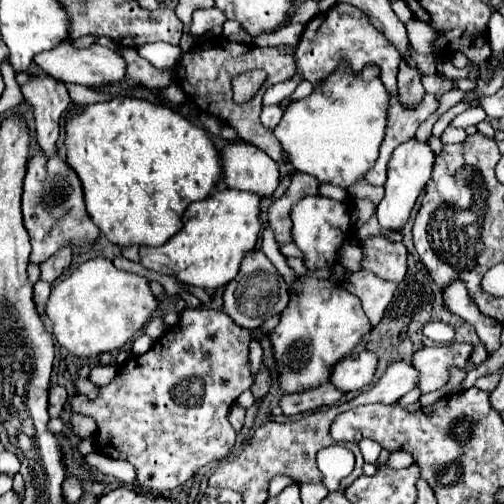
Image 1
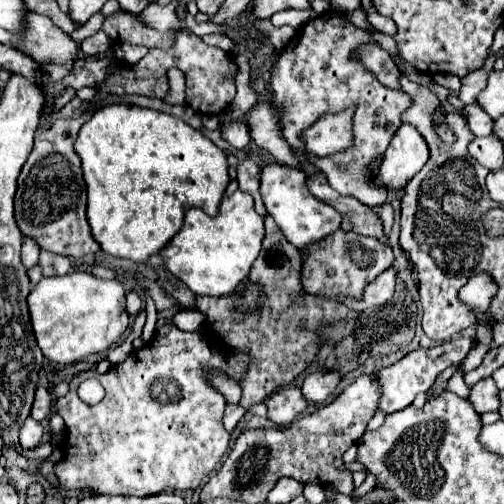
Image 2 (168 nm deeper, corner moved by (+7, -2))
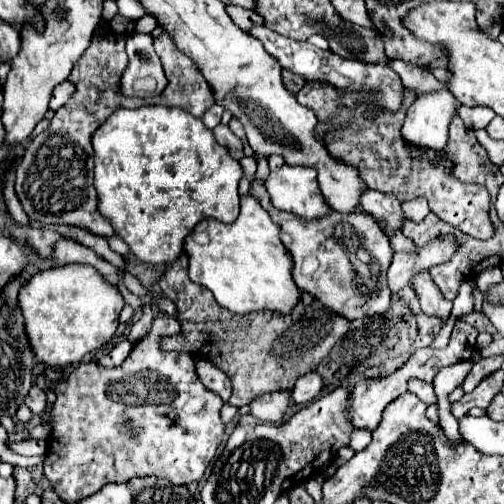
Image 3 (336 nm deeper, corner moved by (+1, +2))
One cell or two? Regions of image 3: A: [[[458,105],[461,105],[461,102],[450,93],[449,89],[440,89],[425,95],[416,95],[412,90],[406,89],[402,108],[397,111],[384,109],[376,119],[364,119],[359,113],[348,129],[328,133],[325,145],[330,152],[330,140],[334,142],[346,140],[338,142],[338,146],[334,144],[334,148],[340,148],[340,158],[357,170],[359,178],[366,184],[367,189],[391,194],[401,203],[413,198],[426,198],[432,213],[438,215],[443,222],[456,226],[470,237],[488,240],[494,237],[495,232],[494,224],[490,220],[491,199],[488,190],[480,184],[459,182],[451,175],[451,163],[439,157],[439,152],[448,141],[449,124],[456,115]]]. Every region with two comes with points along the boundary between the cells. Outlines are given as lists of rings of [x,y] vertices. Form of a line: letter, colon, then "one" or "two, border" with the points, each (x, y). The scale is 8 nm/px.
A: two, border (417, 95), (406, 109), (399, 129), (400, 135), (408, 144), (432, 149), (438, 153)

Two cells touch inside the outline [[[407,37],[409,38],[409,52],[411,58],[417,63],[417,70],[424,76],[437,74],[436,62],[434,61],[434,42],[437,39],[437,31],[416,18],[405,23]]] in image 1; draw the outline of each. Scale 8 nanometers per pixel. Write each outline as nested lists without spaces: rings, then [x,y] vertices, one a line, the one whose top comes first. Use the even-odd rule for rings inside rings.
[[[416,18],[411,19],[408,23],[405,23],[407,29],[407,37],[414,51],[420,54],[434,54],[434,42],[437,39],[437,31]]]
[[[409,44],[409,52],[411,52],[411,58],[417,63],[417,70],[424,76],[433,76],[437,74],[436,62],[434,61],[434,54],[420,54],[413,50],[411,44]]]

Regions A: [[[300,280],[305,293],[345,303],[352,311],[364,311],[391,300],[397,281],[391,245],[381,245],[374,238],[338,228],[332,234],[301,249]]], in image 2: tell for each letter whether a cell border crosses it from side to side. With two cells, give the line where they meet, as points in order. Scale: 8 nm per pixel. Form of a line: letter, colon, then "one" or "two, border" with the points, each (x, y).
A: two, border (392, 267), (388, 266), (373, 279), (363, 289), (359, 299), (348, 298), (345, 302)

